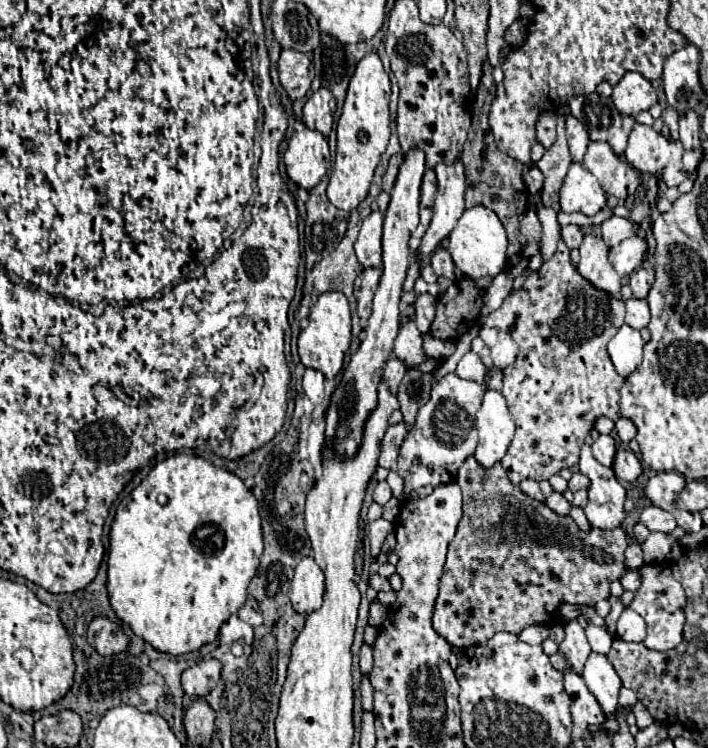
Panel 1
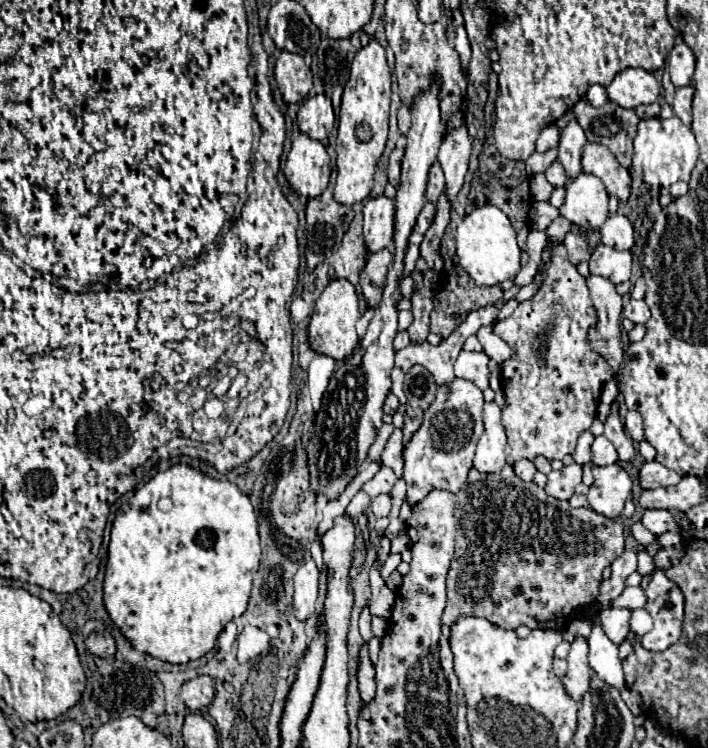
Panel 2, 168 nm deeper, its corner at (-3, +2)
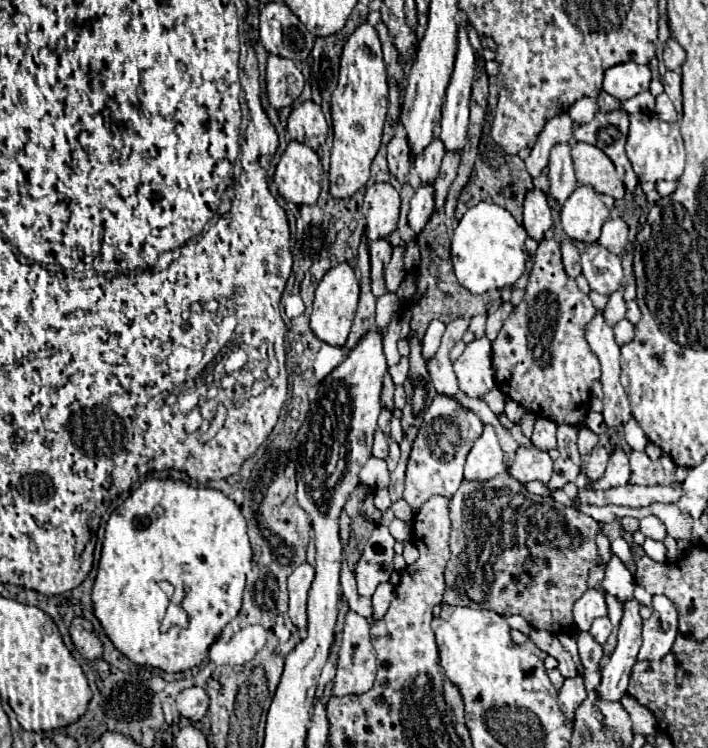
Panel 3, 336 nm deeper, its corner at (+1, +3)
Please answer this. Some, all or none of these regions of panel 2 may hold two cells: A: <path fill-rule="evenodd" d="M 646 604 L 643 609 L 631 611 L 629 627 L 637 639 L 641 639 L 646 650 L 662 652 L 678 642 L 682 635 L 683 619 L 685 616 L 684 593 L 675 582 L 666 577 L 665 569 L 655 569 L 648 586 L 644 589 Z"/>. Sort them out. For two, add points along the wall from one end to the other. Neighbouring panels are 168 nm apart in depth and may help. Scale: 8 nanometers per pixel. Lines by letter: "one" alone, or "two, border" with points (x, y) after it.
A: two, border (642, 609), (645, 609), (651, 617), (652, 626), (641, 639)

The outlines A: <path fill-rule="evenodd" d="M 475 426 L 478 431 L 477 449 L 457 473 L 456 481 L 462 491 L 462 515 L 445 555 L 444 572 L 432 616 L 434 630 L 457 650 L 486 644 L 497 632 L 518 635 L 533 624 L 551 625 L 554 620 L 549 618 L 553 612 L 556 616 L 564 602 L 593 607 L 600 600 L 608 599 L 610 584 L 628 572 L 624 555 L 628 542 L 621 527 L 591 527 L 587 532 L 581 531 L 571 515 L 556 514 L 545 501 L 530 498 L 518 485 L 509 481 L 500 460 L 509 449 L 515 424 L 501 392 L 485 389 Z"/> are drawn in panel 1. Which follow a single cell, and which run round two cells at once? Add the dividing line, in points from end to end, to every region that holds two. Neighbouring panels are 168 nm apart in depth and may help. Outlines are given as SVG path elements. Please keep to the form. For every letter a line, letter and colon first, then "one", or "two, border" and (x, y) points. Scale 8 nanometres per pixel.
A: two, border (472, 454), (474, 459), (483, 467), (488, 468), (497, 461), (499, 462)

